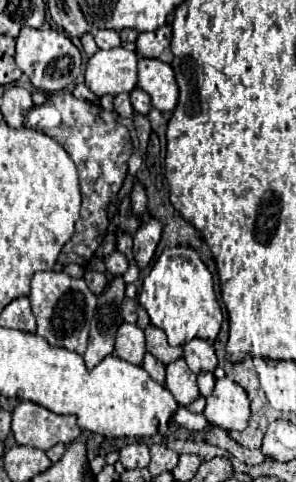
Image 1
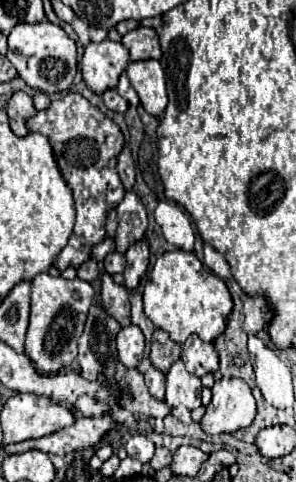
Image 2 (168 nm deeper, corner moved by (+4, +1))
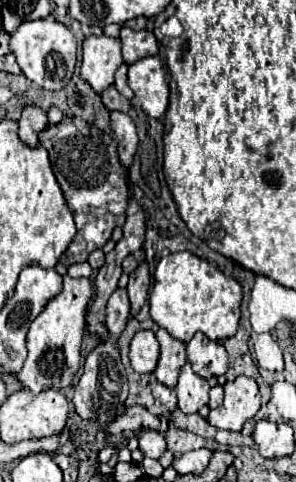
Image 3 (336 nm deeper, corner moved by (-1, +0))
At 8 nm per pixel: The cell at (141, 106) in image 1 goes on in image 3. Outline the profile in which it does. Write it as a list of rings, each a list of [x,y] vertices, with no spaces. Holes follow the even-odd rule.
[[[122,64],[118,70],[116,70],[116,82],[114,82],[114,86],[116,86],[116,90],[122,94],[122,96],[126,96],[128,100],[134,96],[132,94],[132,90],[130,90],[130,86],[128,86],[128,80],[126,80],[126,64]]]

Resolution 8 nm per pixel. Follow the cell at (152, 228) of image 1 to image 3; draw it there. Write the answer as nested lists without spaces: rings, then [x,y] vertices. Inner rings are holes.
[[[140,262],[136,272],[130,274],[128,282],[128,296],[130,296],[130,320],[140,312],[144,302],[148,300],[148,288],[150,288],[150,272],[146,262]]]

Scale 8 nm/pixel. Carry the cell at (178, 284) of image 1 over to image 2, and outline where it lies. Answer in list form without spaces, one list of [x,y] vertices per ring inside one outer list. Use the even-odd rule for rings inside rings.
[[[175,249],[157,257],[143,289],[143,305],[145,315],[157,329],[167,331],[173,341],[183,343],[193,333],[203,341],[215,341],[217,335],[221,335],[225,329],[233,301],[227,285],[205,265],[201,265],[195,253]]]

